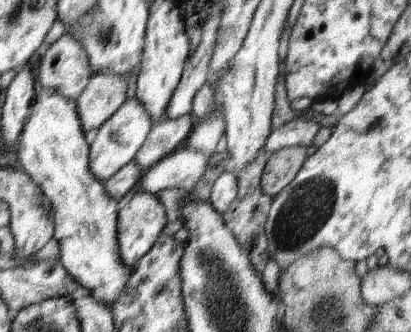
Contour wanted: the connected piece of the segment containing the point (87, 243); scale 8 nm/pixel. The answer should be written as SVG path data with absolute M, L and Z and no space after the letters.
M43 87L43 89L35 95L31 105L29 106L29 115L27 116L26 123L19 137L18 143L18 158L17 164L35 183L38 183L38 188L43 196L50 200L52 209L54 209L54 233L53 237L58 241L60 247L59 259L61 260L64 269L74 277L76 282L80 283L84 288L89 288L91 296L98 302L106 305L112 305L121 294L122 289L128 283L128 279L134 272L135 268L126 268L122 264L123 260L120 256L119 242L117 239L117 216L121 208L122 200L108 197L104 191L103 181L96 178L90 171L90 145L86 142L85 134L82 131L82 123L80 123L79 114L77 111L77 99L73 99L62 94L58 94L57 88Z

